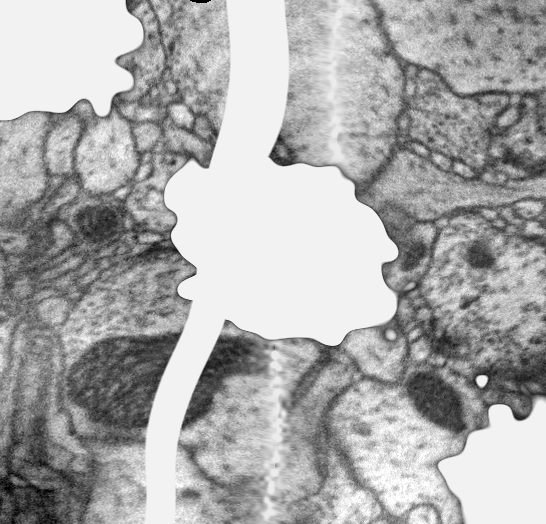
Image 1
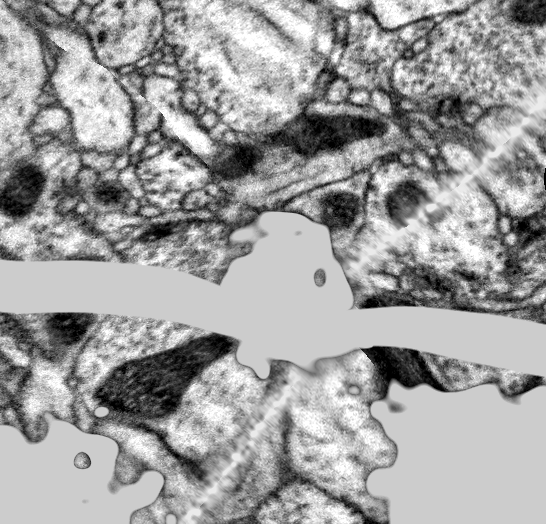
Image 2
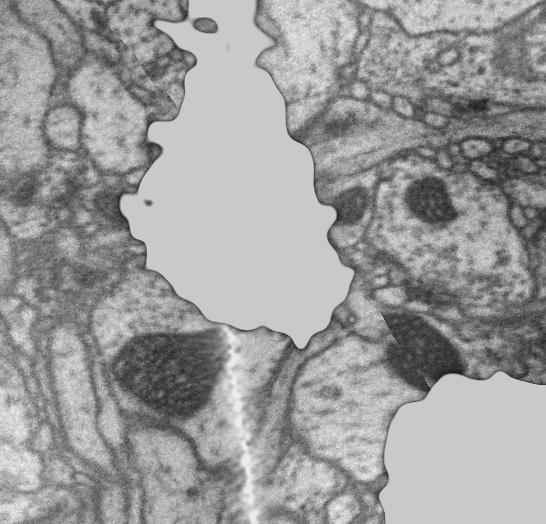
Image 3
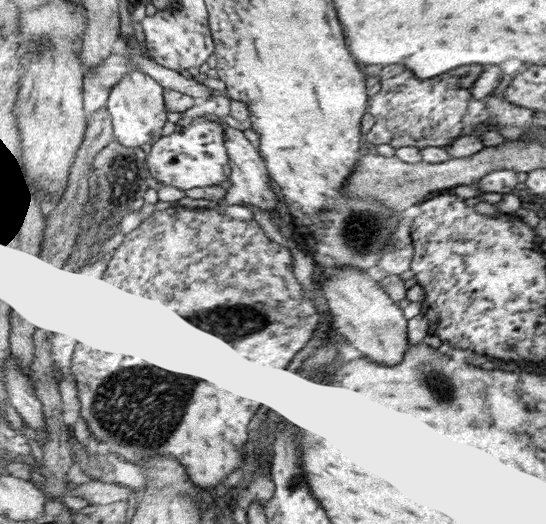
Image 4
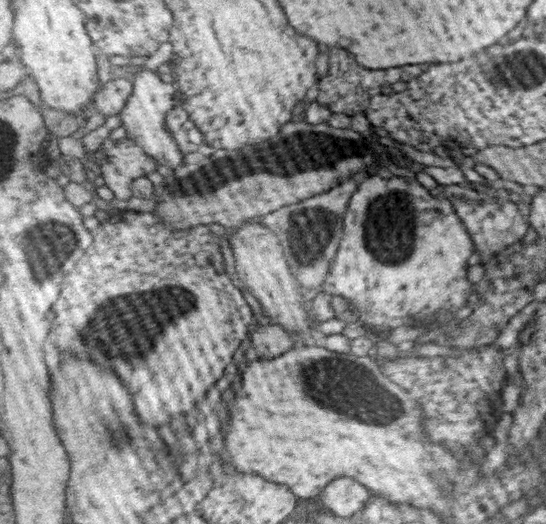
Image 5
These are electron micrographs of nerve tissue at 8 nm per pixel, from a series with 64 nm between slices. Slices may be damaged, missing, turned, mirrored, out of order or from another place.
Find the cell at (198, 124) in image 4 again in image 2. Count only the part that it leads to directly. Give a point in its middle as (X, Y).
(170, 178)

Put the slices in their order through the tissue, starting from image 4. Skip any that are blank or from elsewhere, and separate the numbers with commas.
4, 1, 3, 2, 5

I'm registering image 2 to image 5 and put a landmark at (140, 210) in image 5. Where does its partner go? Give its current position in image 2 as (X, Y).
(188, 222)

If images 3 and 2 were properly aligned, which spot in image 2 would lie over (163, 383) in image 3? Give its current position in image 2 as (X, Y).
(135, 401)

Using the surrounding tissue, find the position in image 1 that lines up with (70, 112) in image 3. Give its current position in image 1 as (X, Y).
(66, 130)

